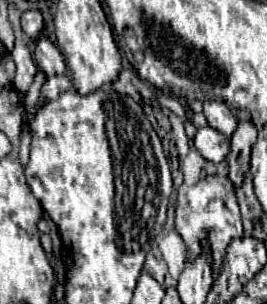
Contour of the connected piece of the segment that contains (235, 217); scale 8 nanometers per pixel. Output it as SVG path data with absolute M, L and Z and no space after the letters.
M205 177L203 181L195 185L181 185L177 189L177 203L175 203L175 231L181 235L185 243L187 259L193 261L201 253L205 253L203 241L207 239L207 247L211 253L211 269L213 279L219 277L219 265L223 265L223 253L227 253L227 245L235 237L243 237L244 231L241 227L241 215L239 205L235 199L235 187L227 177Z

